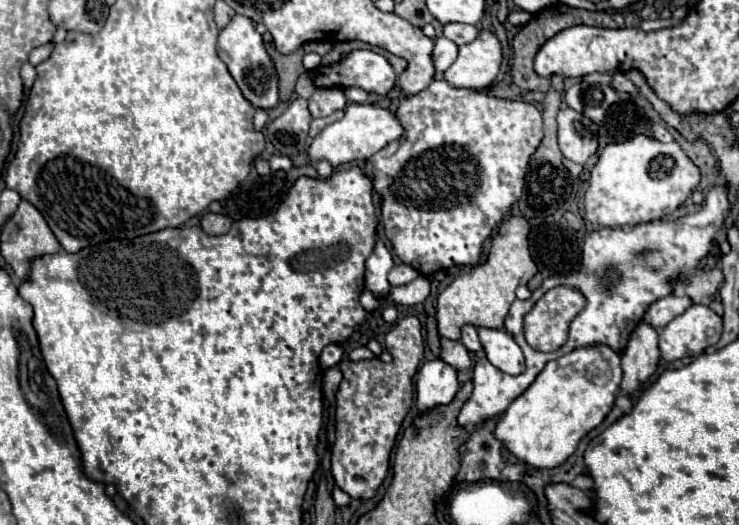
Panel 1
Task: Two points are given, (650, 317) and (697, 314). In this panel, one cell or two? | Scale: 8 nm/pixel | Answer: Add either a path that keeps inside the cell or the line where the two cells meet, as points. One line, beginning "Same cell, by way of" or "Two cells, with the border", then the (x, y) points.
Two cells, with the border (659, 330), (664, 328), (672, 319), (684, 314), (689, 309), (689, 306), (693, 304)

